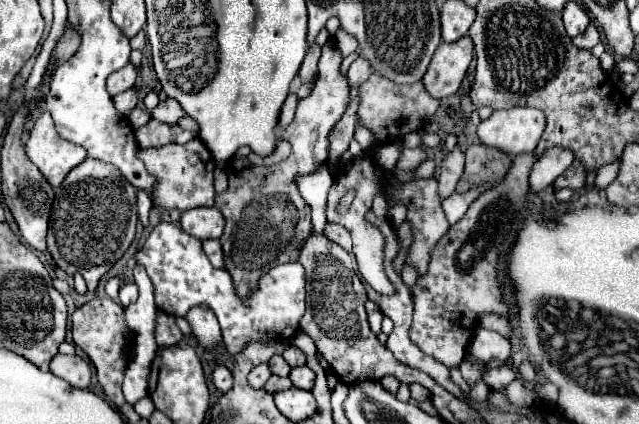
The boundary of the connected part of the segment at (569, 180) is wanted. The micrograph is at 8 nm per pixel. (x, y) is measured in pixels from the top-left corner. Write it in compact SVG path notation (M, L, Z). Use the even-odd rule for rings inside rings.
M574 161L570 165L570 169L566 169L566 173L562 173L562 177L558 177L558 181L554 181L554 187L556 189L562 189L562 187L570 187L574 191L580 191L586 183L586 169L584 169L584 163L580 161Z

